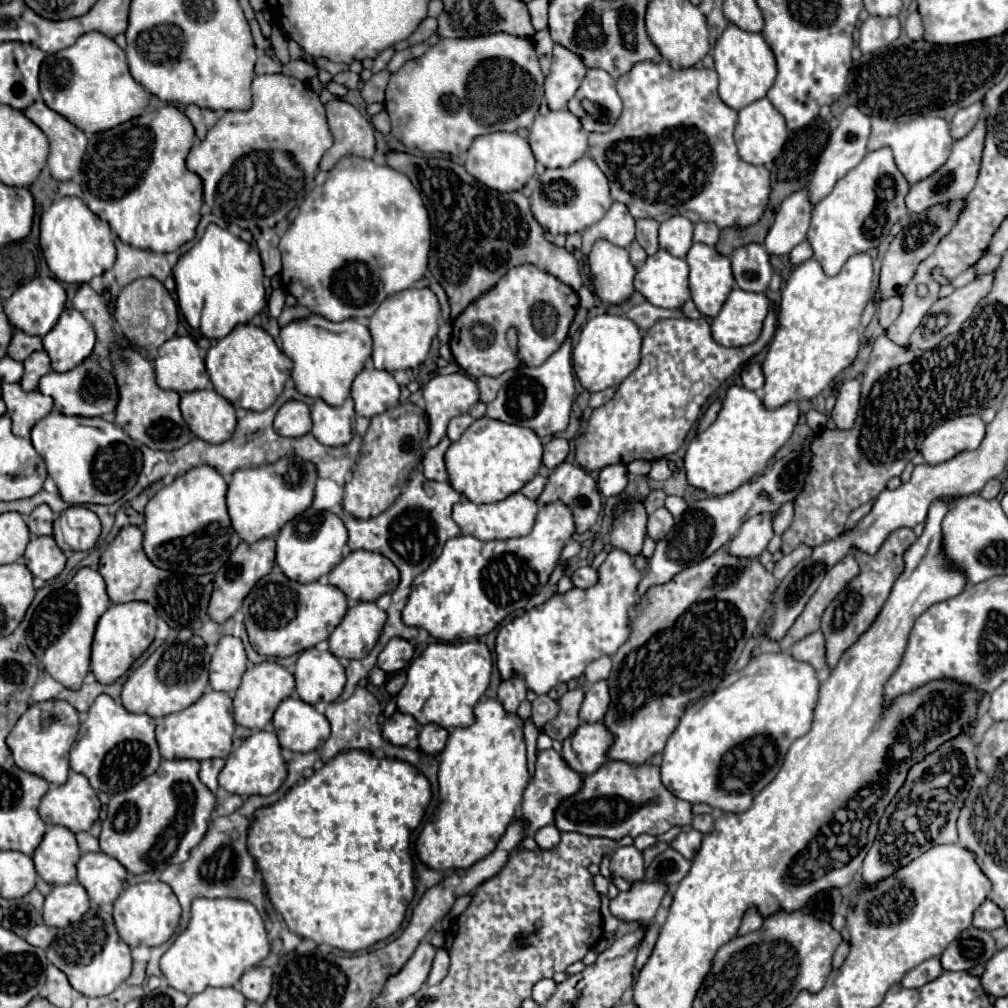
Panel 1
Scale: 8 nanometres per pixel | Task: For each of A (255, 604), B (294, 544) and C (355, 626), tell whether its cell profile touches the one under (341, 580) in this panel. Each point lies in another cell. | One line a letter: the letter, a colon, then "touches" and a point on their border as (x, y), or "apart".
A: touches (339, 589)
B: touches (338, 563)
C: touches (366, 601)

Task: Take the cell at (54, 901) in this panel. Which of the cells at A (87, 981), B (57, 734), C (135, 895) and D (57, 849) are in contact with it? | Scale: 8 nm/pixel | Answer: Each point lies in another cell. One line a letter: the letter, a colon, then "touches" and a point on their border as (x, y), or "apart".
A: touches (78, 919)
B: apart
C: apart
D: touches (65, 883)

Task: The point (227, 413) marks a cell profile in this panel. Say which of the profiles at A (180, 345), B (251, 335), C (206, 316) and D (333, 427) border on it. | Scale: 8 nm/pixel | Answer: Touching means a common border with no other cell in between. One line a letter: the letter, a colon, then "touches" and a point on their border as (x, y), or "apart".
A: touches (195, 390)
B: touches (223, 396)
C: apart
D: apart

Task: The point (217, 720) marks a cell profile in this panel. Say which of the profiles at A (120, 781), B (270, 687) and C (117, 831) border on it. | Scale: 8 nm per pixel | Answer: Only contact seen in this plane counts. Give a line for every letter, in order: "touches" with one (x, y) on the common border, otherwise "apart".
A: touches (157, 740)
B: touches (232, 710)
C: touches (182, 758)

